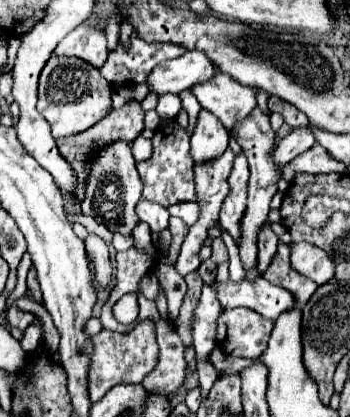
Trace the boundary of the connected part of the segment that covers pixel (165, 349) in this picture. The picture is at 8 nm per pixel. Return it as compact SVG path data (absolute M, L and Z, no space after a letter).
M159 321L157 339L159 339L159 357L153 373L143 379L142 385L149 393L175 393L185 380L185 347L175 329L167 321Z

